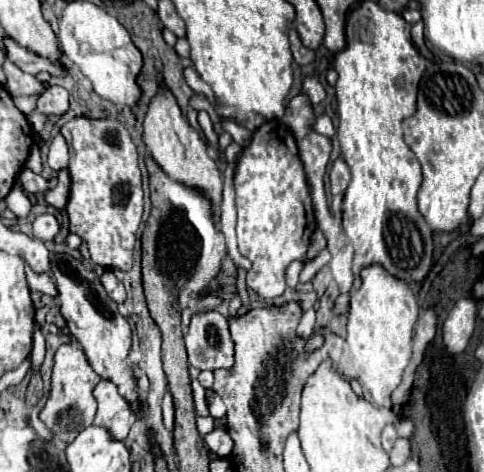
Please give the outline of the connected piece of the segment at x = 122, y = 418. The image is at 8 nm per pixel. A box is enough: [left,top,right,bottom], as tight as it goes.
[94,379,134,439]

